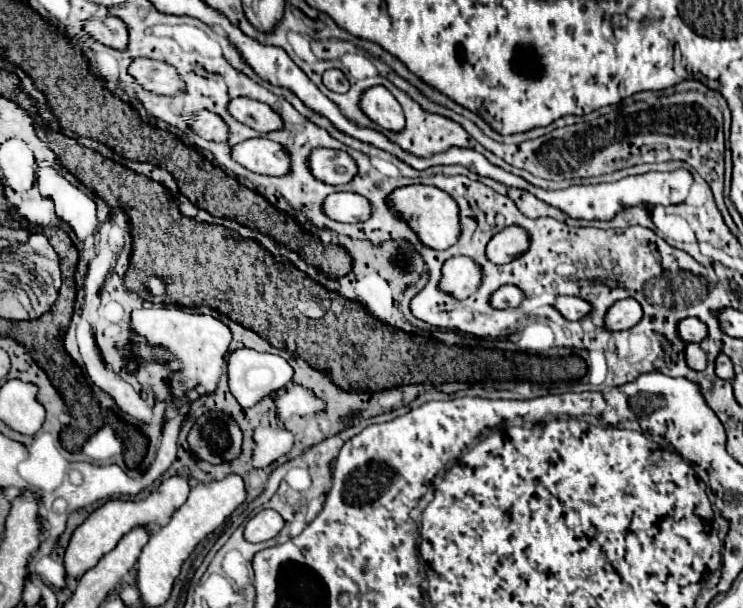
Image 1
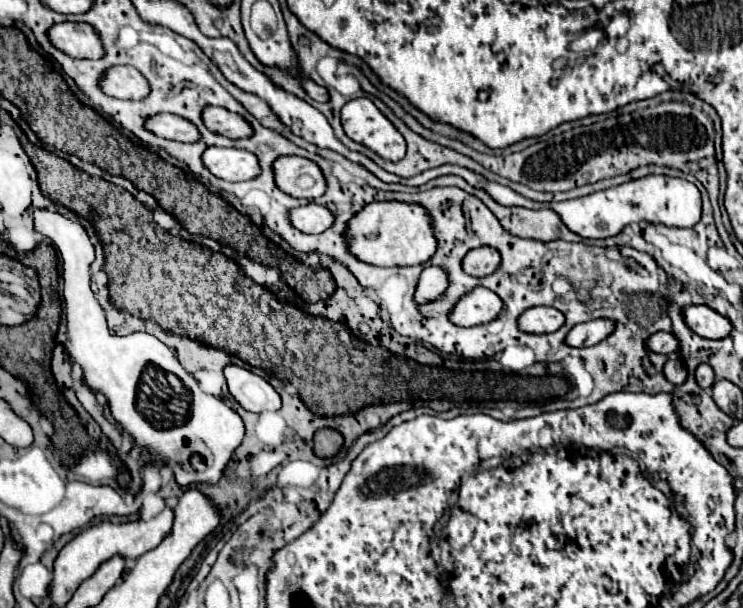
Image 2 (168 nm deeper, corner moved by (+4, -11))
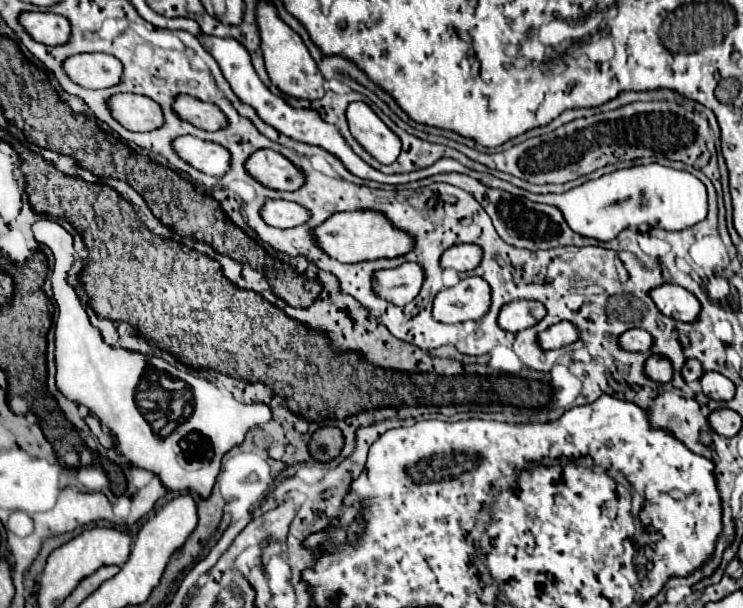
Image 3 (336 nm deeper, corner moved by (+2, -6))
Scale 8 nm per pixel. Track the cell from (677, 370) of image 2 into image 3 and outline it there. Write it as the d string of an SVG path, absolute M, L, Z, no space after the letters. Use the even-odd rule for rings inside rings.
M652 354L646 362L646 374L656 382L670 382L674 378L674 368L670 366L668 358L662 358L660 354Z

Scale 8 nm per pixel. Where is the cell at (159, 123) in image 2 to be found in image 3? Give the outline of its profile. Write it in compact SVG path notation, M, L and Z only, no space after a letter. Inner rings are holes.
M116 94L110 98L112 116L132 132L150 132L162 126L162 108L146 96Z

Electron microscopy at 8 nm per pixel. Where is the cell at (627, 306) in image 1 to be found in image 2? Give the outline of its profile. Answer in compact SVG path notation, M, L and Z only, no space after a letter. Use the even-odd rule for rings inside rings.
M592 319L586 323L578 323L568 331L564 343L570 347L590 347L600 343L600 339L608 337L612 333L612 327L614 323L608 319Z

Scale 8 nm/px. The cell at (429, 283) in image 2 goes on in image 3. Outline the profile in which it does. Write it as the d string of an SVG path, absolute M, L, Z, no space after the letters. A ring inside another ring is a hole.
M404 262L394 270L380 270L374 280L376 292L396 306L412 302L422 288L424 274L416 262Z

